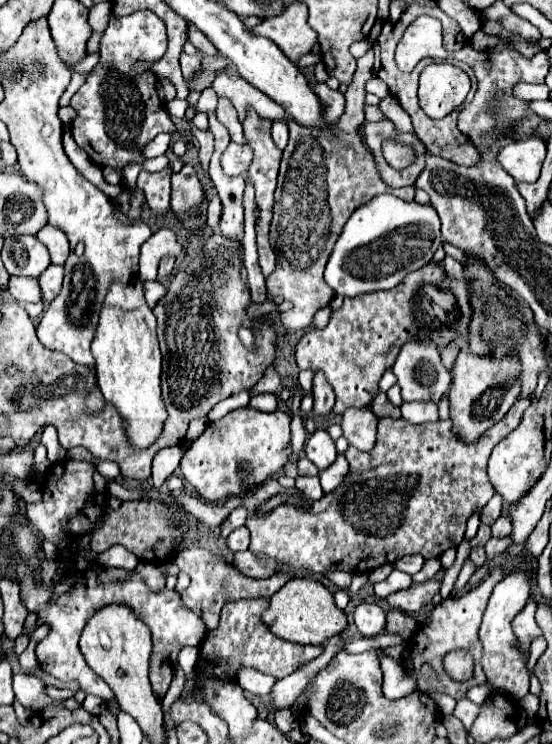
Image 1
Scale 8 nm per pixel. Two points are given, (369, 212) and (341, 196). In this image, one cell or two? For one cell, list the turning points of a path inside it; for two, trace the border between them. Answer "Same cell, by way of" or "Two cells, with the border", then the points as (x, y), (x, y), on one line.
Two cells, with the border (330, 253), (332, 253), (334, 245), (350, 215), (360, 205), (370, 201), (372, 197), (389, 193), (400, 197), (404, 201), (414, 200)

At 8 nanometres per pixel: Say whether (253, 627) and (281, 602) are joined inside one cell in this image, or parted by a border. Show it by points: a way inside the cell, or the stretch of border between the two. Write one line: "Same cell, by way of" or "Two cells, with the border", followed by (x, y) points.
Two cells, with the border (268, 597), (268, 608), (265, 608), (261, 618), (262, 623), (276, 637), (302, 645), (325, 644)

